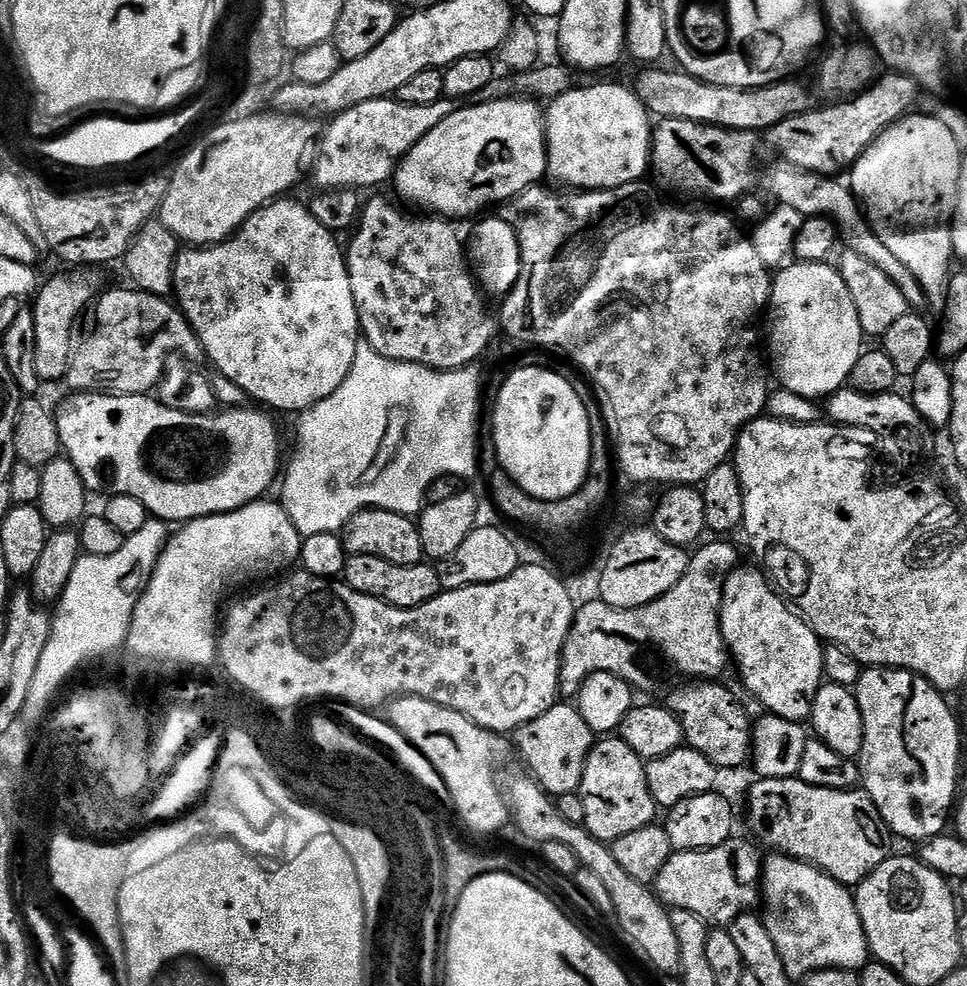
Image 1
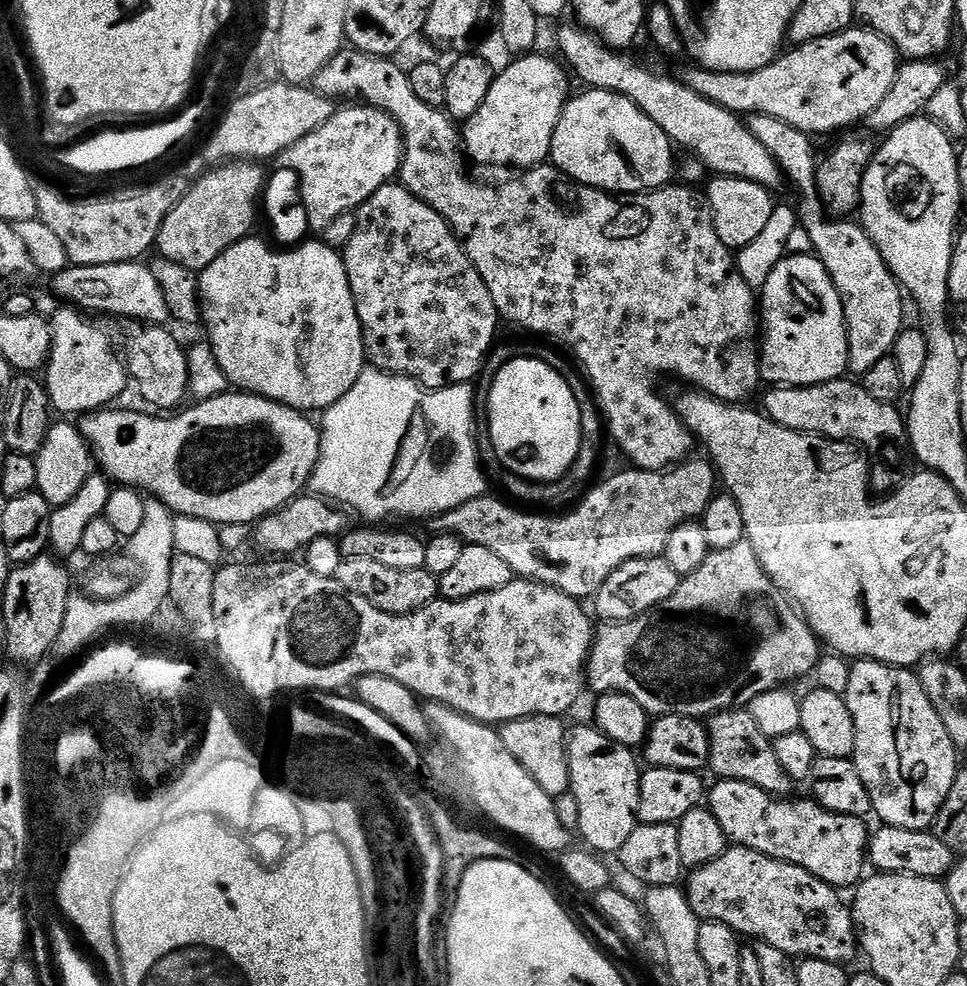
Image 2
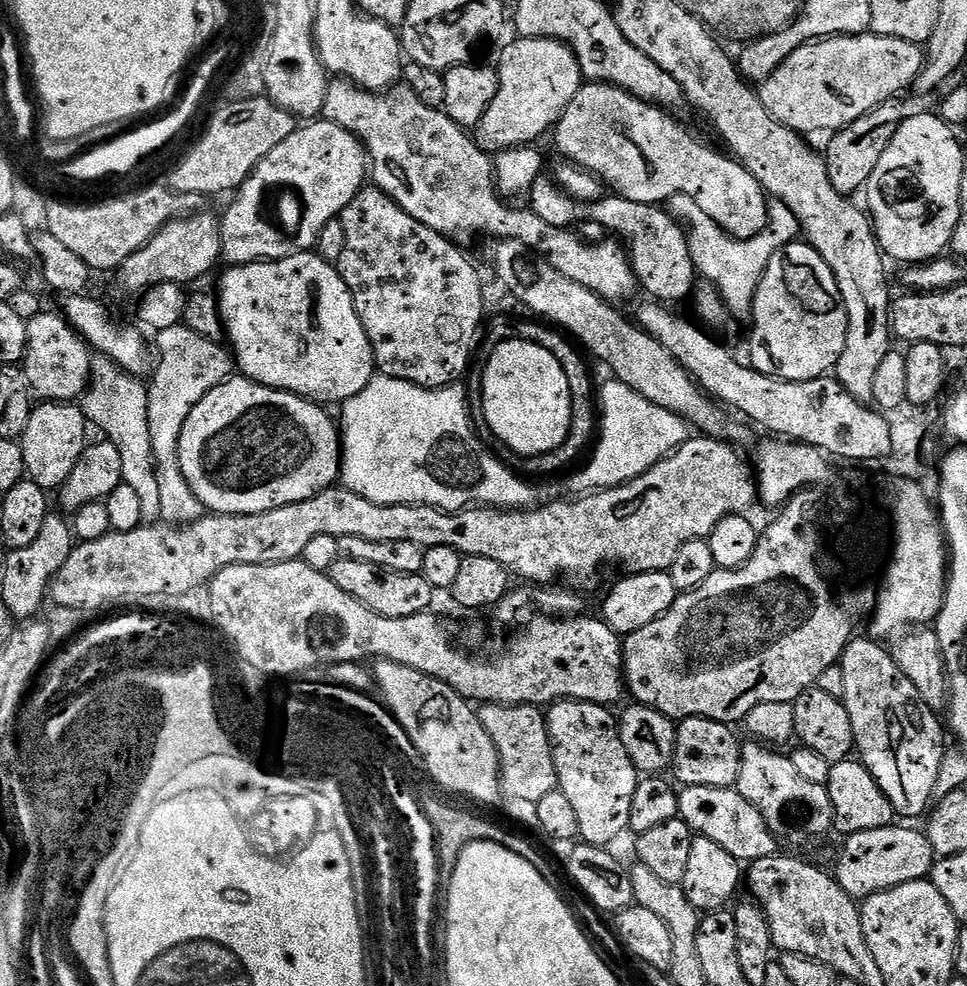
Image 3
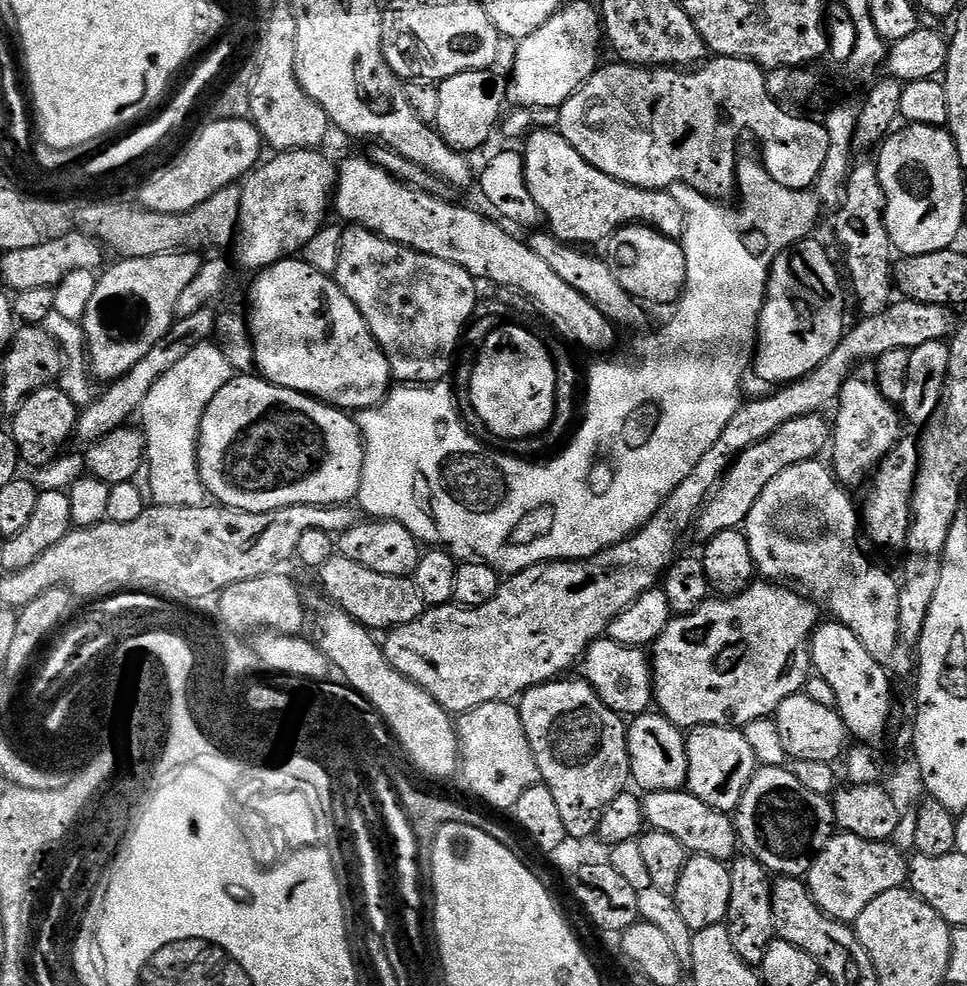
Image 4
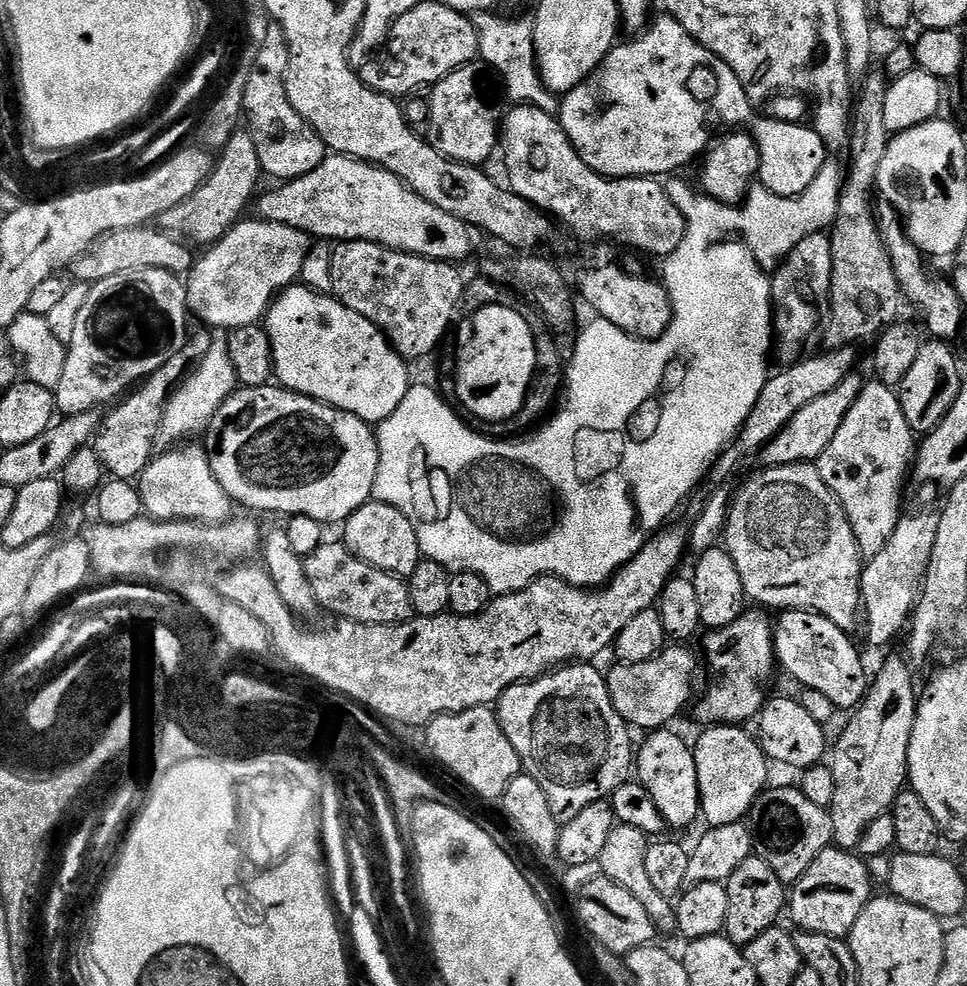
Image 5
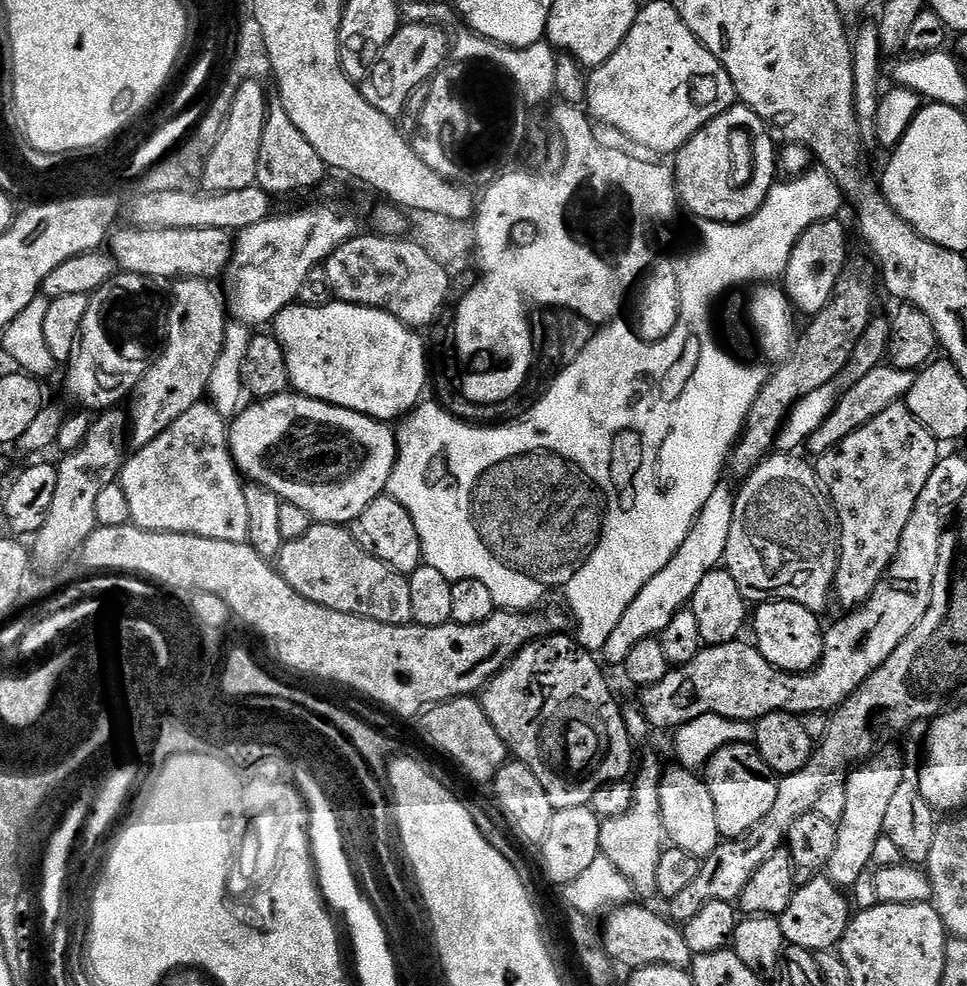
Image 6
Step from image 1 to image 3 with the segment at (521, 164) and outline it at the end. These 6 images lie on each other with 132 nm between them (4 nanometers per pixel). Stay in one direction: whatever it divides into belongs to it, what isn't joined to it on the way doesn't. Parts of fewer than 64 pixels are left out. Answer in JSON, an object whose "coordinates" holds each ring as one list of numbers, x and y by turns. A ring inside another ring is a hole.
{"coordinates":[[516,38,500,56,498,75,498,94,494,94,494,102,490,102,486,114,482,114,482,122,474,130,476,145,489,154,532,146,539,136,547,132,549,135,582,87,576,56,560,40]]}

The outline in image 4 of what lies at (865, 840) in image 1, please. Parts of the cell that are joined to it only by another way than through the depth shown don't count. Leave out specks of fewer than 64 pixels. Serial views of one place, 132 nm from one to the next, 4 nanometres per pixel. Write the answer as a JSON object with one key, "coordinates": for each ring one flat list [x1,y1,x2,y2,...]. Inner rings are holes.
{"coordinates":[[670,790,644,792,642,803,644,806,644,823,651,831,671,834,674,838,678,838,678,842,682,842,682,846,691,855,709,856,710,858,718,858,725,862,733,859,734,853,732,851,738,848,738,837,734,831,733,817,729,813,719,812,710,806,706,806,706,802,702,802,702,798,698,798,687,790,679,792,671,792]]}

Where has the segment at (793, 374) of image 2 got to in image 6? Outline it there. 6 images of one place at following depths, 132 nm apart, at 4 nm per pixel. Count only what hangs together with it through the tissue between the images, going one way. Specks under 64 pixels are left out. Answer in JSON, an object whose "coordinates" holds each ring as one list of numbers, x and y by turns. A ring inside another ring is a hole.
{"coordinates":[[833,218,822,223,815,224,810,230,804,232,802,238,796,243,796,248,791,252,790,262,784,275,784,284,793,307,806,316,813,316,820,313,829,304,840,277,847,267,850,255,848,256,848,238,845,228]]}

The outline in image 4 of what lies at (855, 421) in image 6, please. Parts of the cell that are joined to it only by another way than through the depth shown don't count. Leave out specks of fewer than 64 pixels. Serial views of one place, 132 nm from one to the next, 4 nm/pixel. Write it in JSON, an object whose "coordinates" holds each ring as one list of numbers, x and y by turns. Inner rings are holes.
{"coordinates":[[813,414,797,420,786,422,774,430,762,442,750,446,735,460,731,461,724,479,720,481,714,495,700,509,694,525,694,536,700,542,714,538,714,534,722,534,722,530,739,529,744,520,754,510,754,502,758,502,762,490,782,474,782,470,790,470,790,466,798,466,807,460,815,460,830,444,830,424,823,420,823,415]]}

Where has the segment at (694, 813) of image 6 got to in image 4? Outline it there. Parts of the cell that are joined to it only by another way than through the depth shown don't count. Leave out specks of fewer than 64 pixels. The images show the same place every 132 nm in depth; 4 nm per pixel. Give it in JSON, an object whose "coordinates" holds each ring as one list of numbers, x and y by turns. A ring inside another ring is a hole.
{"coordinates":[[649,710,635,717,627,725,628,767,637,789,644,792,670,790,679,792,688,782,688,759,686,758,686,736,674,722,670,722,659,711]]}

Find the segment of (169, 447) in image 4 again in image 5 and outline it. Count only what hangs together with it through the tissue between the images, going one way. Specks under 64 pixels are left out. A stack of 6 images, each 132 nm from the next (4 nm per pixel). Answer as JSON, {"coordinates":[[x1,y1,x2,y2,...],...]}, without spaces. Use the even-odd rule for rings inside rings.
{"coordinates":[[213,331,210,350,185,375,168,400,167,410,164,411,164,422,160,427,160,436,163,439,176,440,172,442,184,442,189,438,196,438,203,428,205,431,211,425,220,407,229,400,237,388,234,362,230,360,228,349,228,336,223,331]]}

